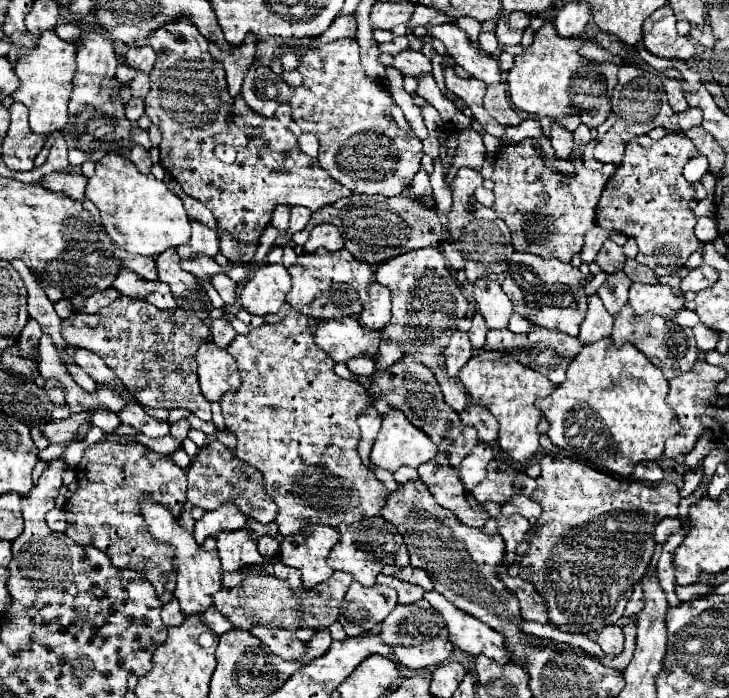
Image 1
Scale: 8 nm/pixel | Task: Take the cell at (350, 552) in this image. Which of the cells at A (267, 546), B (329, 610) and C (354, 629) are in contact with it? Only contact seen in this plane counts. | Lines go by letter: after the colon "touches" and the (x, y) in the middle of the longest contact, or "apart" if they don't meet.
A: apart
B: touches (346, 572)
C: touches (364, 584)

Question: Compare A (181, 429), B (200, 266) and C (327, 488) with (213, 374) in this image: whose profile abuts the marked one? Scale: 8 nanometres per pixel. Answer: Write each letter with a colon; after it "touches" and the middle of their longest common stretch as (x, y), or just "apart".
A: apart
B: apart
C: touches (238, 372)

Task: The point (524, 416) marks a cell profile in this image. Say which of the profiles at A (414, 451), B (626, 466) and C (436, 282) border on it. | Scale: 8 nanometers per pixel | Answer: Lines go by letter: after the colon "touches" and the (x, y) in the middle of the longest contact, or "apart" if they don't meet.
A: apart
B: touches (545, 396)
C: touches (463, 386)

